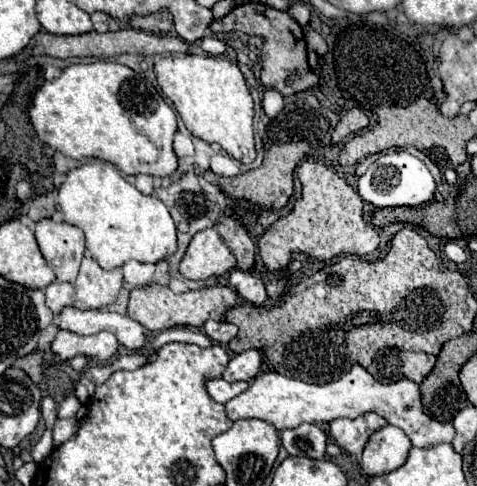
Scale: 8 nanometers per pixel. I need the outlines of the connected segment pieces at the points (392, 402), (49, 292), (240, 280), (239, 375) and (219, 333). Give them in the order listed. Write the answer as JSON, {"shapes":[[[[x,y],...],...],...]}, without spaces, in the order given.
{"shapes":[[[[355,364],[345,376],[327,384],[305,384],[293,378],[285,378],[279,372],[263,372],[251,384],[249,390],[225,404],[227,416],[235,422],[241,418],[259,418],[273,424],[277,430],[297,428],[303,422],[333,422],[337,418],[357,418],[367,412],[383,416],[389,424],[399,426],[413,446],[433,446],[439,442],[451,442],[455,438],[453,424],[431,420],[423,412],[421,386],[409,378],[381,384],[363,366]]],[[[53,282],[45,288],[45,296],[47,296],[47,306],[59,314],[63,308],[73,306],[75,302],[75,288],[67,282]]],[[[235,268],[235,270],[229,272],[229,280],[231,280],[231,284],[235,286],[235,290],[237,290],[247,302],[251,302],[251,304],[255,304],[255,306],[261,306],[268,298],[265,284],[263,284],[259,278],[251,276],[249,272],[243,272],[243,270],[237,270],[237,268]]],[[[251,348],[251,350],[245,350],[241,354],[235,354],[229,360],[227,370],[223,372],[223,380],[227,380],[227,382],[239,382],[239,380],[249,382],[259,374],[259,368],[261,368],[261,354],[255,348]]],[[[207,320],[205,326],[203,326],[203,330],[205,330],[205,334],[207,334],[213,342],[217,342],[217,344],[221,344],[221,346],[225,346],[225,344],[237,334],[237,326],[235,326],[235,324],[229,324],[229,322],[225,322],[225,320],[221,320],[221,322]]]]}

